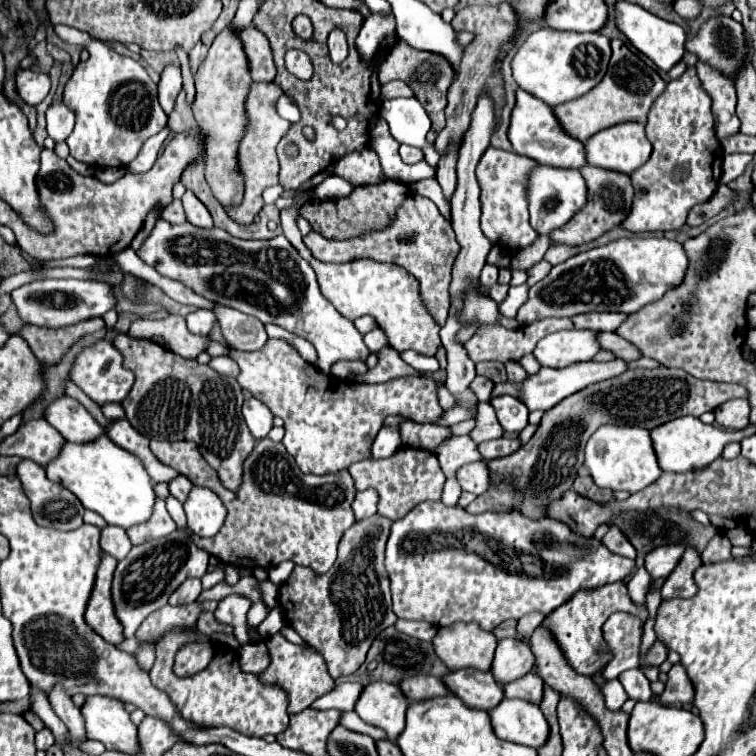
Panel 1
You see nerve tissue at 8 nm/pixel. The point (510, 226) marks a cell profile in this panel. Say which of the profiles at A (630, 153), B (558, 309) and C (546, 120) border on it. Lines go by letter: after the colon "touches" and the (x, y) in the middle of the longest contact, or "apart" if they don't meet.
A: apart
B: apart
C: touches (525, 156)

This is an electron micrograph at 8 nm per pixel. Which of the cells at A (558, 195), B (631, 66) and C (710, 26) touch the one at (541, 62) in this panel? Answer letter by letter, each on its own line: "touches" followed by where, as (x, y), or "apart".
A: apart
B: touches (596, 84)
C: apart

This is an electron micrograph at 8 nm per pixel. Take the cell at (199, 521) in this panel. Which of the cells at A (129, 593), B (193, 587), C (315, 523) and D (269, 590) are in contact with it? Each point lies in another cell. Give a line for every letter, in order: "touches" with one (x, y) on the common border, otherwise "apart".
A: touches (185, 514)
B: apart
C: touches (223, 506)
D: apart

